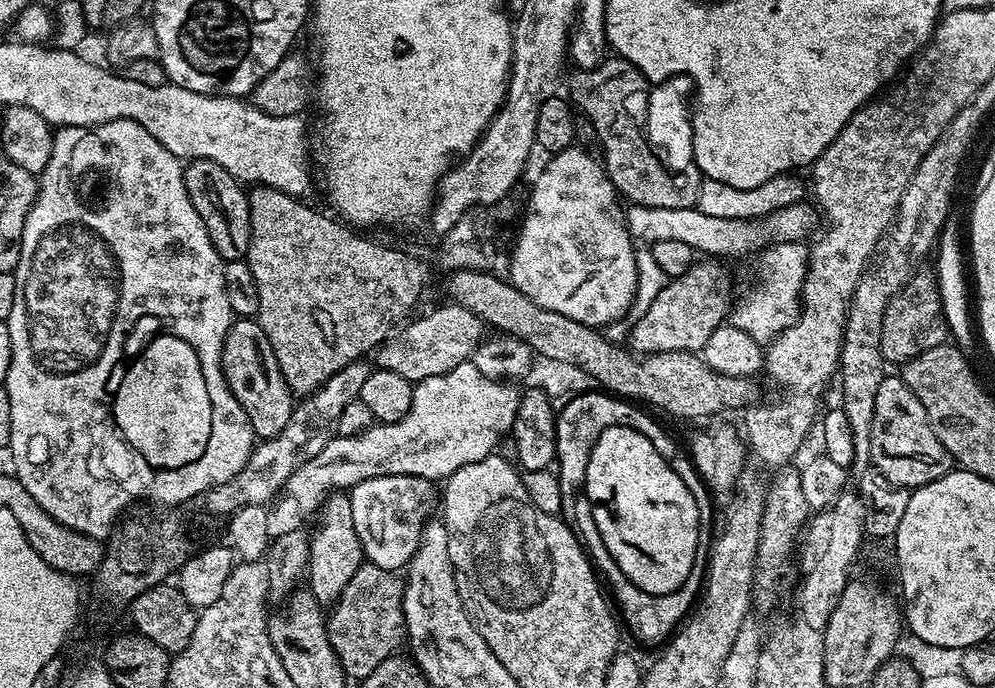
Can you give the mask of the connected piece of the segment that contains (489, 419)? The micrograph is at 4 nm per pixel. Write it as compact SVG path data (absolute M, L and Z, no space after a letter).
M471 362L454 366L446 374L419 381L412 389L410 410L394 424L373 423L371 428L362 430L362 434L341 436L336 434L326 446L319 451L316 460L306 462L290 474L286 483L286 494L300 512L315 513L327 496L333 492L350 490L366 478L379 476L417 476L423 480L443 482L453 476L462 466L478 462L493 455L500 444L500 439L507 437L512 430L512 423L518 410L522 392L518 387L503 380L491 380L482 374L482 370Z

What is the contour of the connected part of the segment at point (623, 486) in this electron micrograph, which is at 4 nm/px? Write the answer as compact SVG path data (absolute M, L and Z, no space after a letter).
M610 426L594 442L590 458L586 462L586 478L583 495L593 504L594 522L606 550L614 562L644 592L655 596L665 596L677 592L692 575L698 550L698 526L700 511L694 502L694 494L678 478L678 474L668 465L666 458L658 454L654 442L650 442L648 433L639 432L627 426Z

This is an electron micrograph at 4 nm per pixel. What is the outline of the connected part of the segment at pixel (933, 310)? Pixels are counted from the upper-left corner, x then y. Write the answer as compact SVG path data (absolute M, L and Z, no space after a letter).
M919 270L886 306L882 319L881 354L889 365L903 366L918 358L918 354L934 350L934 346L945 343L949 336L935 271Z

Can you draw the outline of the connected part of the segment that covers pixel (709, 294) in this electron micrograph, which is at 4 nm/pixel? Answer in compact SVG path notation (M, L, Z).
M693 263L686 274L669 279L649 309L635 317L630 328L631 351L637 354L649 352L695 352L703 353L706 338L714 334L720 324L729 319L734 303L732 284L724 273L723 263Z

